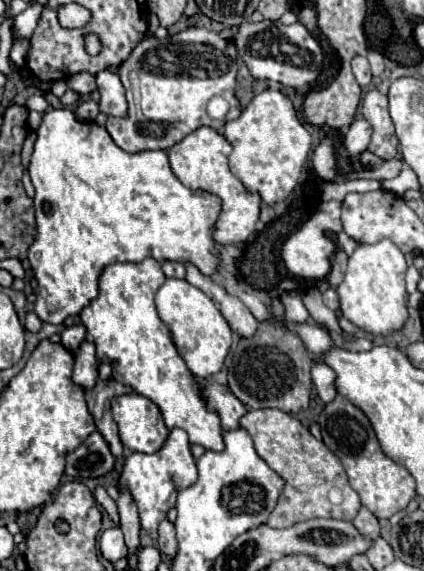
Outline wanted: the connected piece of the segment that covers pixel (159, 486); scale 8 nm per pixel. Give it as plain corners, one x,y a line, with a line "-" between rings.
172,429
160,451
150,453
150,455
148,453
132,453
124,461
120,483
132,493
132,497
138,505
142,527
150,533
152,539
156,539
156,527
158,527
160,519
164,519
168,515
168,509
176,505
178,491
184,487
190,487
196,481
196,477
198,477
196,461
190,453
188,435
184,429

